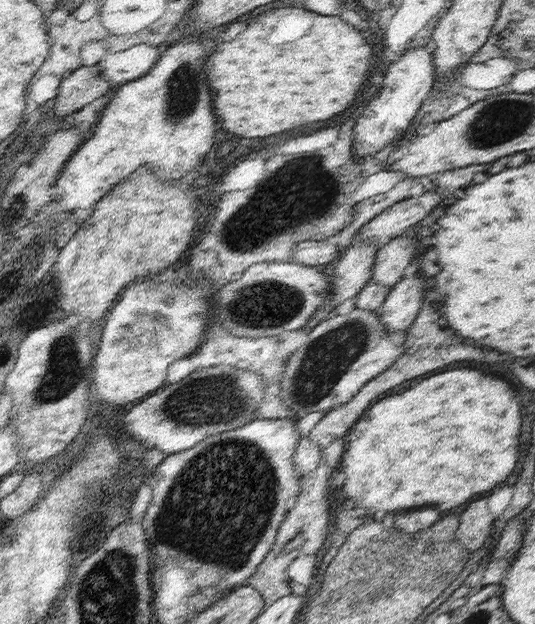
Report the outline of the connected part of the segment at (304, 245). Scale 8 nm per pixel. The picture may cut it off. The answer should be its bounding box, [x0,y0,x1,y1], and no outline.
[291,239,341,268]

